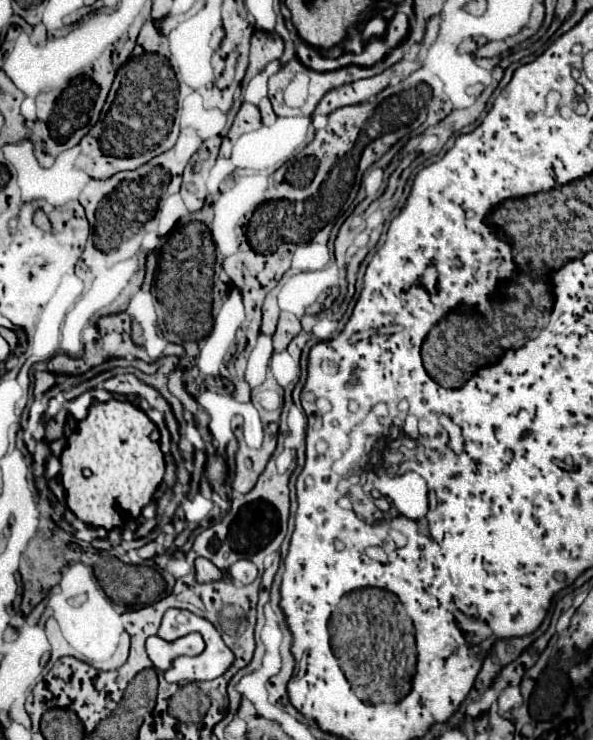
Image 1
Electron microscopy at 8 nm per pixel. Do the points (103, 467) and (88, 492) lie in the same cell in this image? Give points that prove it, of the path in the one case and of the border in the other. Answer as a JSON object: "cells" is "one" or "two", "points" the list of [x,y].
{"cells":"one","points":[[97,480],[88,491]]}

